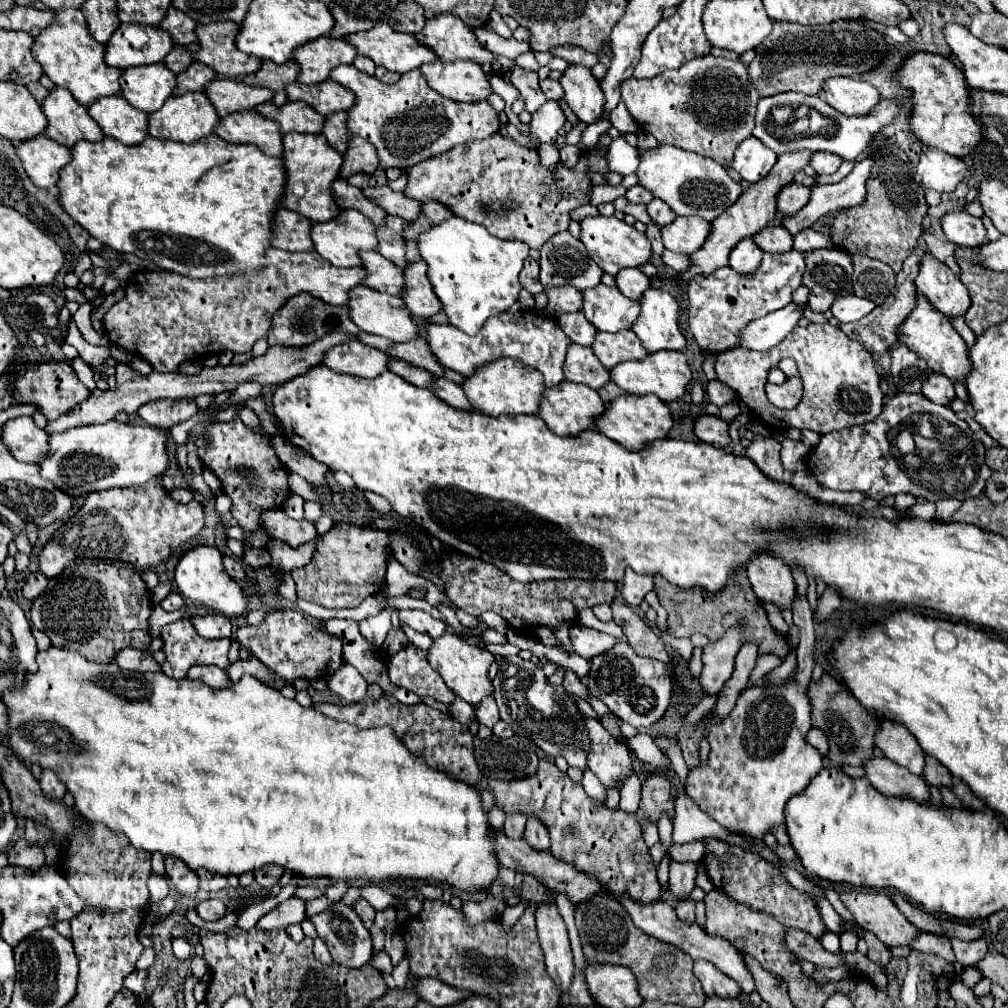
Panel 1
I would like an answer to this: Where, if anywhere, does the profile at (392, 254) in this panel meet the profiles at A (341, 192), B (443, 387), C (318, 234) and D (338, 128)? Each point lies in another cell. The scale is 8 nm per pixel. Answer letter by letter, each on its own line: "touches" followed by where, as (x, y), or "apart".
A: touches (384, 223)
B: apart
C: touches (376, 237)
D: apart

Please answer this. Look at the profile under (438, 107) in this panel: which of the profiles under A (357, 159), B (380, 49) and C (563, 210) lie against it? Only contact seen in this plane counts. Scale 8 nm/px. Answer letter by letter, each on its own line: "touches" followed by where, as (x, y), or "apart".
A: touches (371, 145)
B: touches (409, 70)
C: touches (450, 149)

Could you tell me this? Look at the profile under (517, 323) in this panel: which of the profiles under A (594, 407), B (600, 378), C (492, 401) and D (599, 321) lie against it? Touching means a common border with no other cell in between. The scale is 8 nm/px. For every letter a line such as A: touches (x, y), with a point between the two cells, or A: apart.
A: touches (556, 385)
B: touches (564, 361)
C: touches (516, 360)
D: apart

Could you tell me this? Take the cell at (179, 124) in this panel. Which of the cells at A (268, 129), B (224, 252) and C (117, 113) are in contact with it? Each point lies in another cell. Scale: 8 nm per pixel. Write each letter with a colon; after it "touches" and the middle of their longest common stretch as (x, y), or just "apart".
A: touches (215, 124)
B: touches (179, 140)
C: touches (147, 123)

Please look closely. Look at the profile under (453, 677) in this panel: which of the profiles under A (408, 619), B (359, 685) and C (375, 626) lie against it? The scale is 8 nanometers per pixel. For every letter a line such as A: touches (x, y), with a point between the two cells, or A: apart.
A: touches (441, 634)
B: apart
C: apart

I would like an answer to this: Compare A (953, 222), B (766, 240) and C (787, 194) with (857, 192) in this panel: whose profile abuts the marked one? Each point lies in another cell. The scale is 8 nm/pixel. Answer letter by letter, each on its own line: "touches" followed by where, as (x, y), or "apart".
A: apart
B: touches (788, 231)
C: touches (802, 207)

